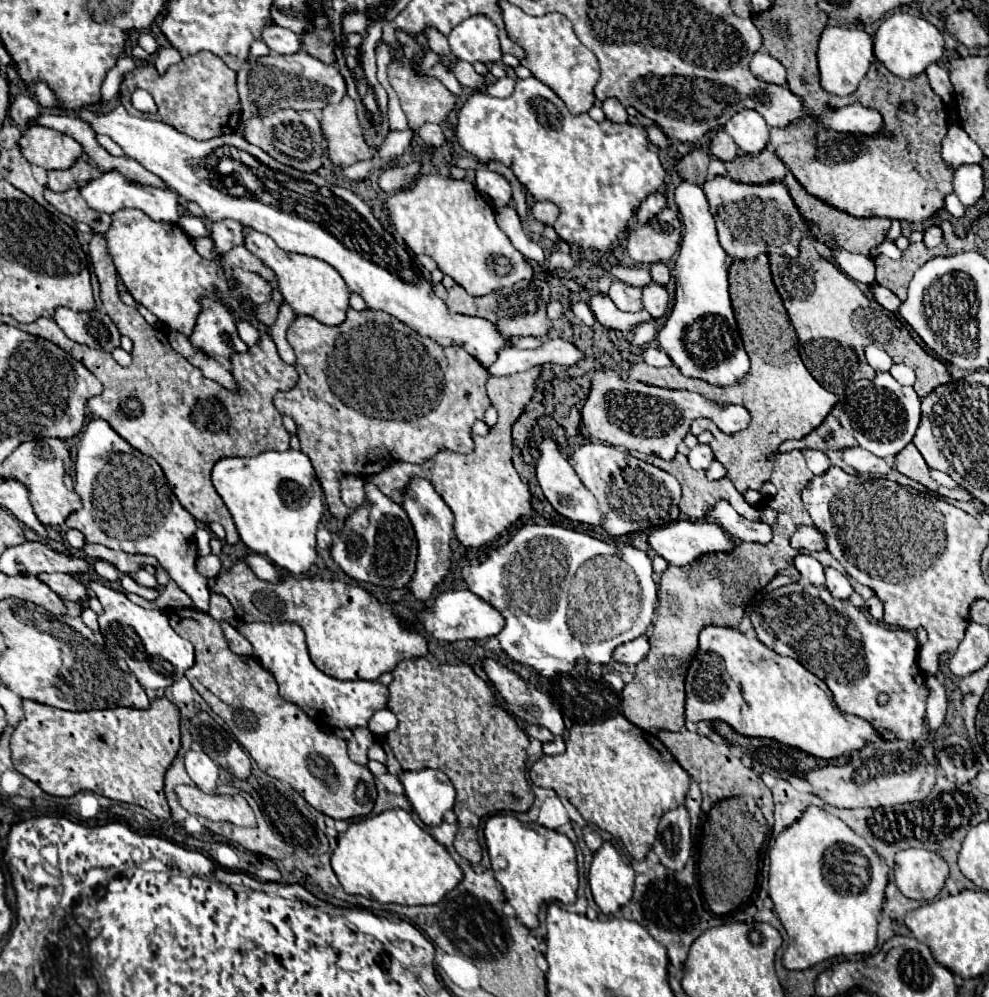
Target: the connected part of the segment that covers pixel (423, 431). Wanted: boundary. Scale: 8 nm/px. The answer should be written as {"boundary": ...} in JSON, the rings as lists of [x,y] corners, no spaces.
{"boundary":[[[347,310],[347,318],[343,324],[339,326],[325,326],[321,322],[317,322],[315,318],[311,316],[297,316],[297,320],[289,326],[287,330],[287,342],[291,344],[291,348],[295,350],[297,354],[297,372],[299,372],[299,382],[293,390],[289,392],[279,392],[275,396],[275,408],[281,412],[281,414],[287,414],[293,418],[293,422],[297,424],[297,436],[301,440],[301,450],[311,458],[315,470],[317,470],[317,476],[321,480],[321,486],[323,486],[323,492],[325,492],[325,500],[327,500],[327,508],[331,512],[333,518],[337,520],[347,520],[349,516],[349,510],[345,508],[345,504],[341,502],[339,498],[339,478],[343,474],[355,474],[355,476],[369,476],[369,474],[377,474],[381,472],[383,468],[387,468],[393,460],[403,460],[403,462],[411,462],[411,464],[423,464],[425,460],[429,460],[429,456],[435,456],[437,452],[441,450],[451,450],[451,452],[461,452],[461,454],[469,454],[473,452],[473,440],[471,440],[471,426],[475,420],[483,418],[485,410],[491,406],[489,402],[489,396],[485,392],[485,382],[487,382],[487,370],[473,358],[469,356],[463,348],[459,346],[449,346],[449,348],[443,348],[439,346],[435,340],[431,338],[423,338],[419,336],[417,332],[413,332],[409,326],[401,324],[399,320],[391,318],[389,314],[385,312],[375,312],[375,310],[363,310],[363,312],[357,312],[357,310]]]}

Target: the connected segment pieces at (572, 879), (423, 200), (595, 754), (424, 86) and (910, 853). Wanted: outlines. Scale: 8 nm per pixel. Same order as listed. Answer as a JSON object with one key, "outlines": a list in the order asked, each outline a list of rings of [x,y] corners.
{"outlines":[[[[495,814],[485,822],[485,842],[495,880],[501,884],[507,904],[517,912],[525,928],[537,928],[537,914],[543,902],[573,904],[577,894],[575,848],[565,834],[547,830],[539,824],[525,824],[511,814]]],[[[421,174],[407,190],[393,194],[385,206],[397,234],[405,240],[409,250],[415,256],[431,256],[437,268],[451,276],[471,296],[485,296],[491,290],[509,288],[533,276],[527,258],[497,226],[493,206],[467,180]]],[[[621,714],[597,724],[573,724],[567,744],[565,754],[543,756],[531,766],[531,782],[565,796],[587,822],[619,836],[635,860],[645,860],[659,818],[685,802],[689,774],[657,736],[633,726]]],[[[401,60],[391,62],[389,80],[391,80],[393,90],[397,92],[397,96],[401,100],[401,108],[409,120],[411,130],[417,130],[425,122],[443,122],[447,118],[447,114],[451,112],[451,108],[455,106],[455,96],[437,78],[431,78],[431,76],[419,78],[417,72]]],[[[907,848],[895,856],[895,884],[911,900],[931,902],[945,886],[947,862],[925,848]]]]}

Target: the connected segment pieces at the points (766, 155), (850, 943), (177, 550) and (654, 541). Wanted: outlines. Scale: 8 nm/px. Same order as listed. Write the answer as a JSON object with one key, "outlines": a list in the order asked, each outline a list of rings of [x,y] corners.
{"outlines":[[[[763,150],[759,154],[741,154],[737,160],[727,162],[727,176],[737,182],[755,184],[755,182],[773,182],[783,180],[787,174],[785,164],[779,160],[775,152]]],[[[809,806],[795,824],[775,838],[769,860],[769,896],[773,900],[773,912],[789,936],[789,946],[783,954],[783,966],[787,970],[805,970],[833,956],[873,952],[877,946],[877,918],[881,916],[885,900],[889,868],[863,836],[855,834],[843,820],[827,814],[825,810]]],[[[93,418],[79,434],[75,492],[81,496],[83,508],[65,520],[67,528],[81,530],[87,542],[157,558],[171,580],[193,600],[193,606],[203,612],[209,610],[209,580],[195,568],[195,518],[175,498],[161,466],[125,442],[101,418]]],[[[677,520],[667,526],[655,528],[649,532],[647,538],[651,550],[655,550],[661,558],[665,558],[673,566],[685,566],[691,564],[701,554],[709,552],[729,552],[733,550],[733,538],[717,524],[713,522],[689,522],[689,520]]]]}

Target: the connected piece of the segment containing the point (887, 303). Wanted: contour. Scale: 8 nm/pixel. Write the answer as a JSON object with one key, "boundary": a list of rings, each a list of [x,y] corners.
{"boundary":[[[871,284],[871,290],[869,290],[869,294],[871,294],[871,298],[875,300],[875,302],[879,302],[881,306],[885,306],[887,310],[891,310],[891,312],[897,312],[897,308],[899,308],[899,298],[893,294],[893,292],[889,292],[887,288],[881,288],[881,286],[877,286],[877,284]]]}

